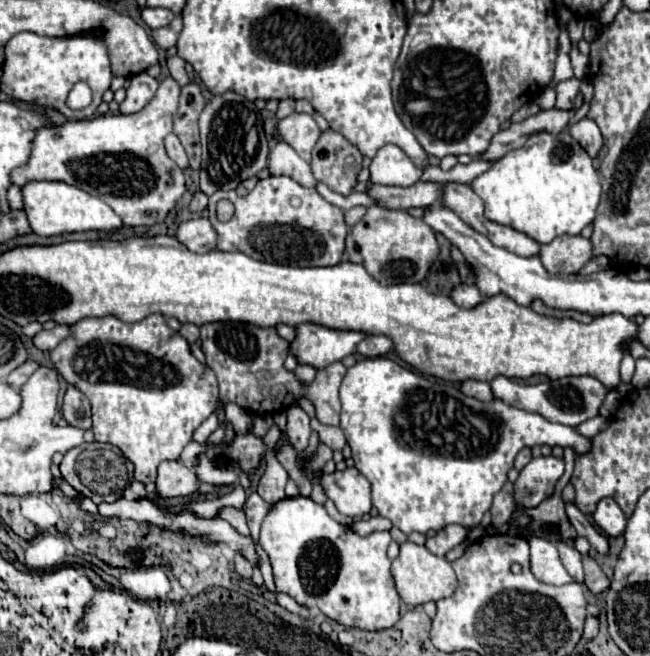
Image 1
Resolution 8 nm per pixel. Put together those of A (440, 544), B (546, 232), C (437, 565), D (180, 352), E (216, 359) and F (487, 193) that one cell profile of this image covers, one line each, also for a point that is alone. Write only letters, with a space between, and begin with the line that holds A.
A
B F
C
D
E

